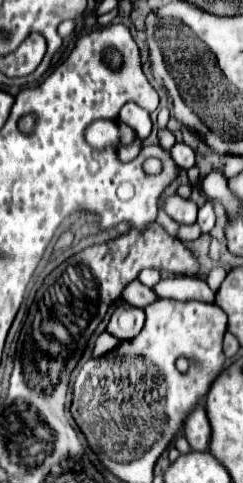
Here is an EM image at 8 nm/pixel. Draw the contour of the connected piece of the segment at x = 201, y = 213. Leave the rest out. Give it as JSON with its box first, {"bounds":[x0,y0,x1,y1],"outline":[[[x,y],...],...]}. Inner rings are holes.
{"bounds":[198,202,216,232],"outline":[[[206,202],[200,210],[198,210],[198,224],[202,228],[202,232],[210,232],[214,228],[216,222],[216,214],[214,214],[214,206],[212,202]]]}

